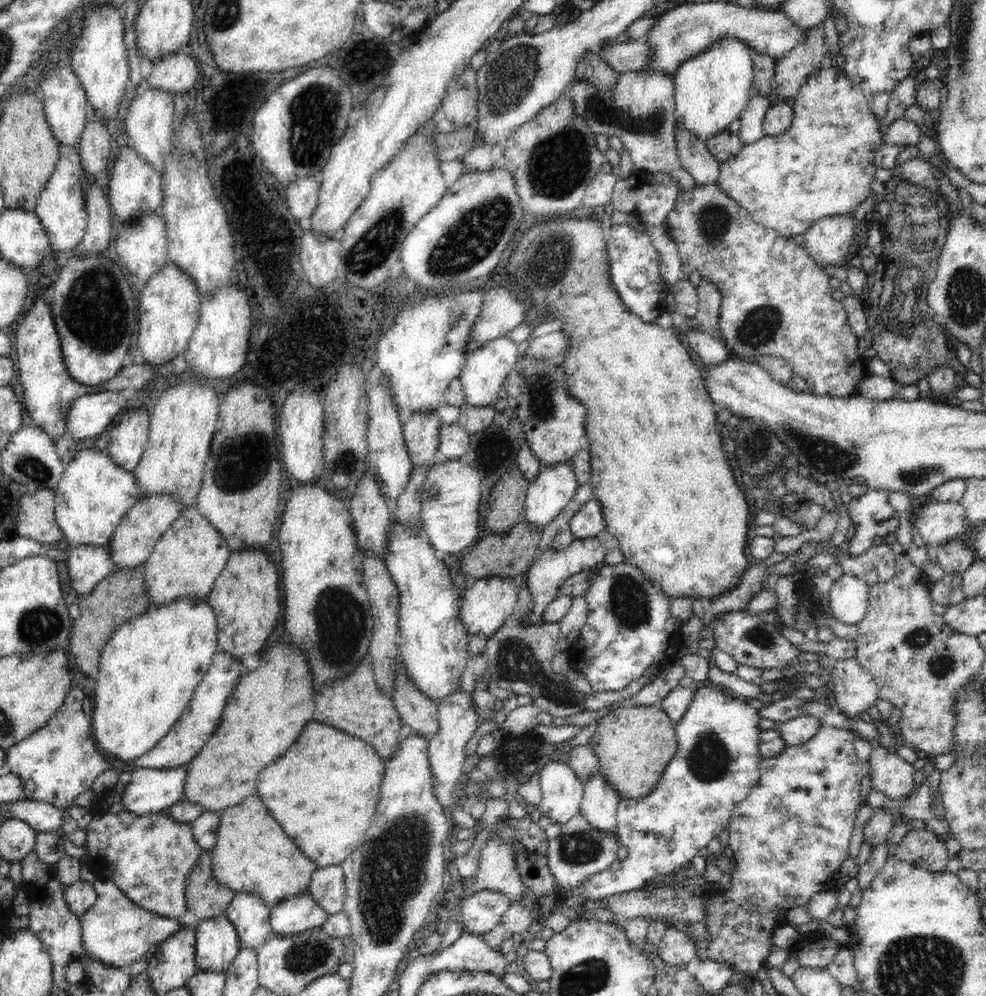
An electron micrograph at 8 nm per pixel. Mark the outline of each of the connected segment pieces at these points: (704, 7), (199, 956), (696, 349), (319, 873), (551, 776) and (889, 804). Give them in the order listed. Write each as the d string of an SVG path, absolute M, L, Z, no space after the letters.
M702 1L671 7L655 17L655 23L645 34L651 46L651 61L645 70L673 75L681 62L706 50L720 40L738 38L754 52L766 53L777 60L806 38L805 28L792 22L781 10L762 10L736 5L733 2Z
M223 914L198 921L195 961L199 970L226 972L240 948L238 931Z
M701 326L693 327L686 335L686 342L692 347L692 354L699 364L715 365L731 358L727 356L724 340L705 333Z
M341 865L317 867L313 872L309 894L330 915L343 910L345 876Z
M560 760L546 761L539 773L542 802L537 809L548 816L552 824L566 824L572 816L581 814L582 781Z
M925 779L915 794L911 794L910 798L890 799L884 794L870 791L870 795L866 804L872 809L883 808L892 813L900 812L908 818L918 818L929 826L933 833L936 833L941 841L947 842L950 837L949 829L944 825L944 821L938 819L931 809L933 800L931 798L930 785Z

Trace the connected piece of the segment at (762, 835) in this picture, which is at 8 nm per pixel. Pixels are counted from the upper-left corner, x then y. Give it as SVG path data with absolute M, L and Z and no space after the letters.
M821 727L816 735L798 746L784 747L780 754L772 758L762 758L759 762L760 765L760 778L759 782L750 790L748 797L739 803L738 806L732 811L729 820L727 831L729 832L730 848L734 850L734 858L736 858L736 870L732 874L732 886L730 888L720 888L718 890L711 889L706 900L706 922L705 926L708 928L712 940L700 940L699 938L692 938L696 943L696 956L700 959L714 959L728 963L731 968L737 969L737 974L744 975L751 972L756 972L759 968L765 967L767 964L770 948L772 945L773 935L777 928L784 924L784 917L788 914L791 908L796 906L803 906L811 898L813 894L822 891L832 890L834 887L839 886L837 881L837 868L840 868L841 862L844 862L848 856L848 844L854 832L854 822L856 822L856 814L860 807L864 806L862 798L860 797L860 786L864 774L867 772L866 764L858 757L855 751L855 739L858 735L850 730L843 730L842 728L829 728Z

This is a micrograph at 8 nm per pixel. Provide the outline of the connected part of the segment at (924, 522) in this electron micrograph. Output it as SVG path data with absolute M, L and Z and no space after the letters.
M929 502L919 510L914 524L930 548L940 548L969 529L965 508L959 502Z

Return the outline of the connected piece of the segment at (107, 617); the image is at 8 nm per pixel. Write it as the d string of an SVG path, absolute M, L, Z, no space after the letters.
M145 565L134 566L134 568L116 569L110 573L102 582L85 596L79 597L78 606L80 615L72 622L72 636L67 652L74 657L74 666L84 676L96 678L99 674L100 658L105 644L124 622L144 612L151 605L149 596L144 586Z

